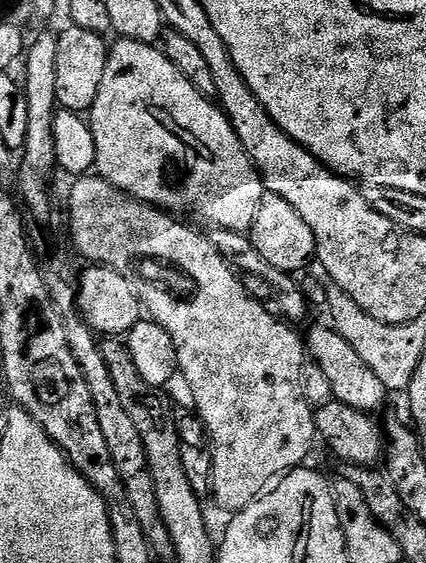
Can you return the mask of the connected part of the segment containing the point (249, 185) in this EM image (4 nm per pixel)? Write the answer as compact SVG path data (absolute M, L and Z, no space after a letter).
M123 39L116 47L110 48L99 92L95 94L95 103L89 109L98 174L112 187L119 188L140 203L171 213L192 211L208 219L209 224L216 228L250 232L265 194L263 181L254 163L231 128L230 119L180 73L162 50L155 49L134 39Z

